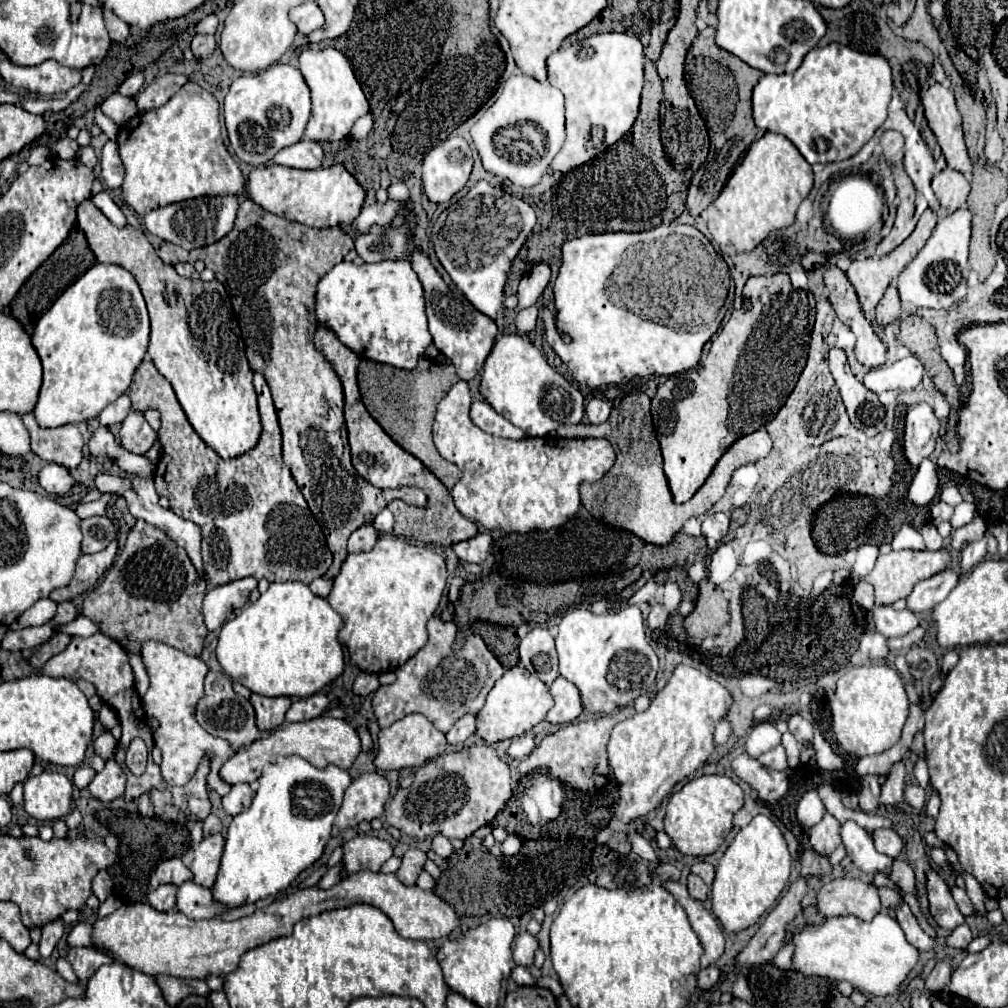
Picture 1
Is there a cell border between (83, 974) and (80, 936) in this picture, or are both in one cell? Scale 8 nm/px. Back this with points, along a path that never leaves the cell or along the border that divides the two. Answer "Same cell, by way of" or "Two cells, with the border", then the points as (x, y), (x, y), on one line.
Two cells, with the border (70, 947), (93, 948), (94, 950), (103, 952), (104, 954), (107, 954), (110, 958), (114, 959)

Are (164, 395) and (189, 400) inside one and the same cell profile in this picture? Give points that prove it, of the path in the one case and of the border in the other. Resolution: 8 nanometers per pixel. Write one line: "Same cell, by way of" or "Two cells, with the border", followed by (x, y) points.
Two cells, with the border (151, 359), (158, 372), (172, 385), (176, 398), (196, 434), (220, 458), (237, 458), (253, 448)

